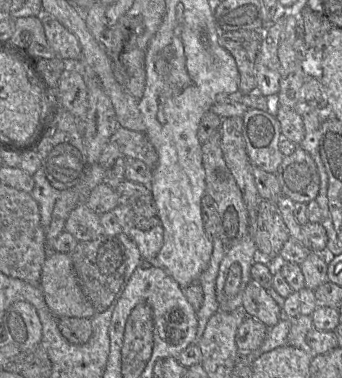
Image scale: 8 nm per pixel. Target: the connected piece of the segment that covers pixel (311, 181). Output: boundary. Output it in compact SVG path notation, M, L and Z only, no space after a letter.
M300 145L295 151L285 156L277 171L277 178L283 195L288 196L294 202L309 203L316 199L320 187L320 176L317 166L310 154Z

